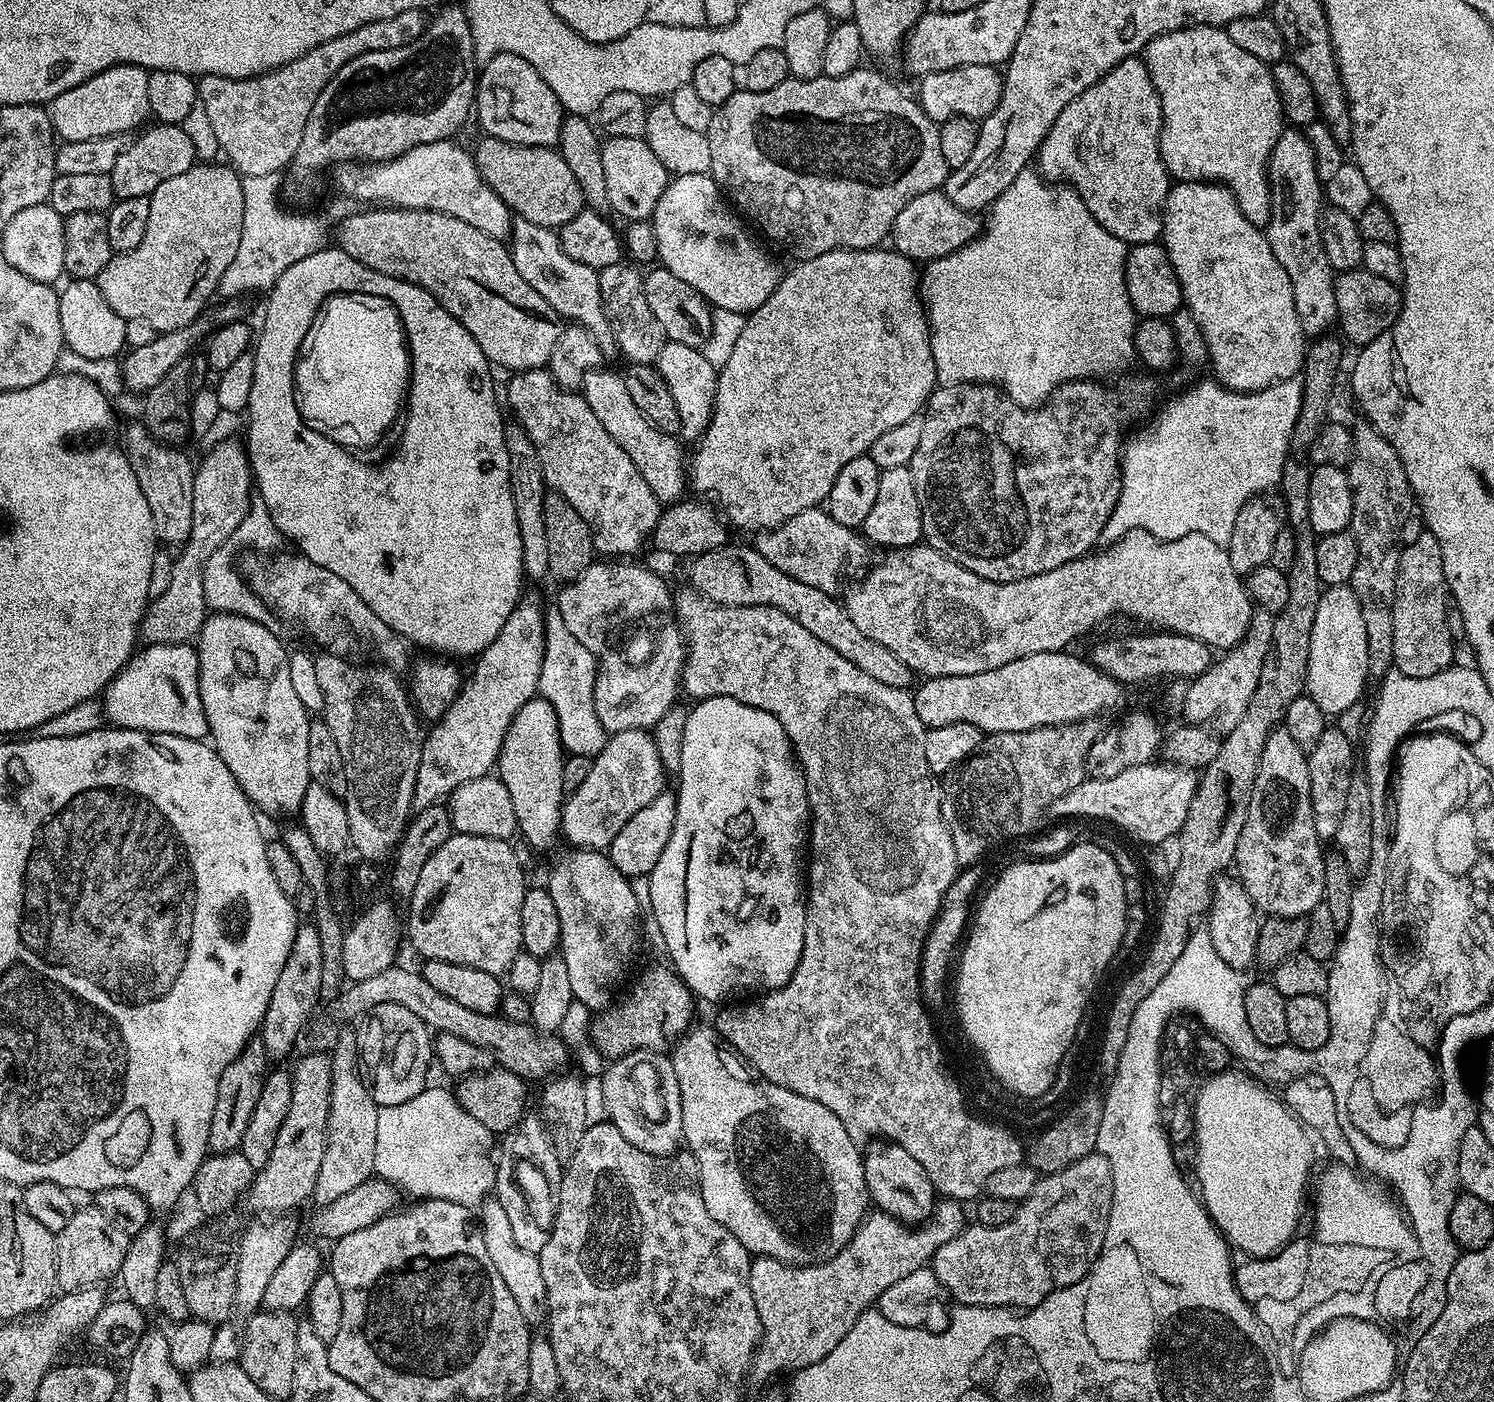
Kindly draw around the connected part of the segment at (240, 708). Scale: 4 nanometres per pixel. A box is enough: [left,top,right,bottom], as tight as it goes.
[194,612,310,813]

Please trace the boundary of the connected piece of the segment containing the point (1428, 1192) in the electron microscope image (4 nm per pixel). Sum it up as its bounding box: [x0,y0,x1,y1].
[1383,1060,1478,1341]

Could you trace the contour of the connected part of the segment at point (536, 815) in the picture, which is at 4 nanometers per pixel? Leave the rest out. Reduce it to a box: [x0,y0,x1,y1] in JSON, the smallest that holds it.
[498,698,566,850]

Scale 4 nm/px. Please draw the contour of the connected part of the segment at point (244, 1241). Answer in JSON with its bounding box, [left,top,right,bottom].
[210,1216,296,1363]

